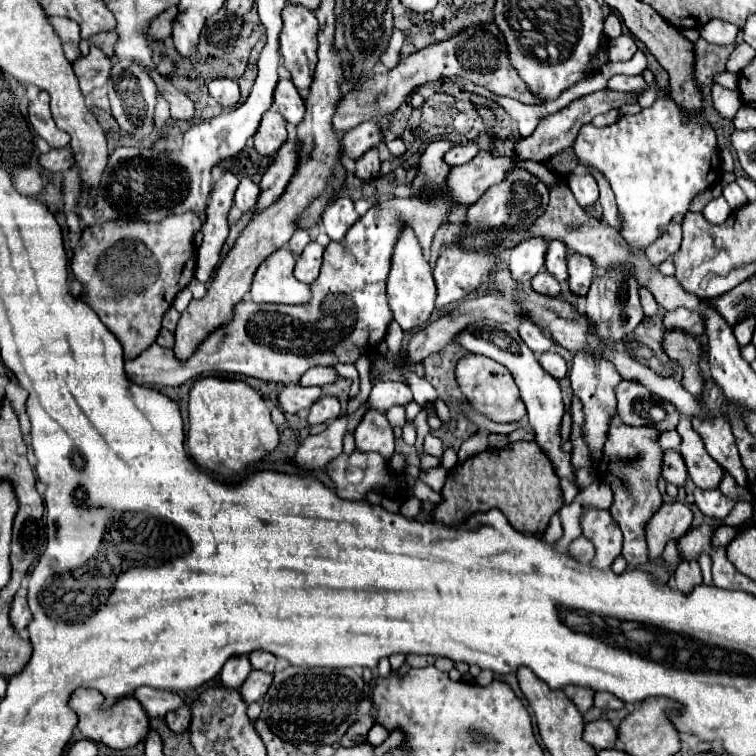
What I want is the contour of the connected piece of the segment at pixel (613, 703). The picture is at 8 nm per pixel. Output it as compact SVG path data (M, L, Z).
M599 692L599 694L595 694L595 704L593 706L601 708L601 710L605 710L605 708L621 710L621 708L625 708L625 702L623 700L617 700L617 696L613 696L609 692Z

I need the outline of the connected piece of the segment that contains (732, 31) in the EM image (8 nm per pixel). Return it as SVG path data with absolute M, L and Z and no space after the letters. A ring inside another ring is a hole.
M713 19L699 30L699 36L705 38L711 44L733 44L739 28L734 24L724 22L719 19Z

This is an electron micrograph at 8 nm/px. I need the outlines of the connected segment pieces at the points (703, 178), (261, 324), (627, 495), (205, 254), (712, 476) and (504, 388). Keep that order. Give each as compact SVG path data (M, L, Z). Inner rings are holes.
M663 94L657 96L653 106L641 110L635 116L623 114L615 124L601 128L585 124L577 134L573 148L579 164L597 168L609 180L617 198L617 210L621 218L619 234L631 248L637 250L645 250L649 244L653 244L661 236L659 228L667 226L673 216L685 214L689 210L691 200L709 188L709 180L715 184L721 172L721 160L717 154L717 140L713 128L707 124L705 118L683 120L683 114L677 104Z
M479 152L471 162L449 170L447 184L437 196L409 196L377 202L349 228L341 242L331 242L325 248L321 274L309 286L309 304L287 306L239 302L233 320L215 330L185 364L173 356L173 350L153 344L137 356L137 360L125 362L125 374L133 384L161 386L181 386L207 370L243 374L267 382L297 384L311 366L333 366L337 362L355 364L361 354L369 354L385 338L387 326L393 320L385 296L385 280L401 228L409 222L421 248L429 250L435 232L447 214L457 204L473 204L489 186L499 184L511 168L515 168L511 158Z
M619 416L609 424L609 440L605 442L605 456L599 468L599 476L613 488L615 500L609 508L611 516L617 520L623 532L623 552L621 556L627 560L627 566L641 566L647 562L647 540L645 526L651 520L653 512L663 504L661 492L657 490L657 480L661 478L661 456L663 450L657 446L659 432L647 426L635 428L621 422Z
M225 172L213 186L213 192L209 196L207 204L207 222L203 224L203 242L197 250L197 274L195 278L199 282L209 282L217 264L219 264L219 252L225 244L225 238L229 234L229 222L227 214L233 206L233 194L237 190L239 176L233 172Z
M687 416L681 418L677 432L681 436L681 456L685 460L689 478L695 482L695 486L707 490L707 488L717 488L725 470L707 454L701 436L685 436L685 430L693 430L691 428L691 420Z
M467 354L457 364L457 382L461 386L461 392L467 396L467 400L473 404L475 410L491 418L493 422L515 422L525 416L525 404L519 396L519 388L513 382L511 372L497 364L495 360L479 354Z

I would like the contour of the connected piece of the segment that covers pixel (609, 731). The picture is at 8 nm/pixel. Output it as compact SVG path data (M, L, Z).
M593 720L585 724L585 740L597 750L613 748L617 744L617 728L609 720Z

